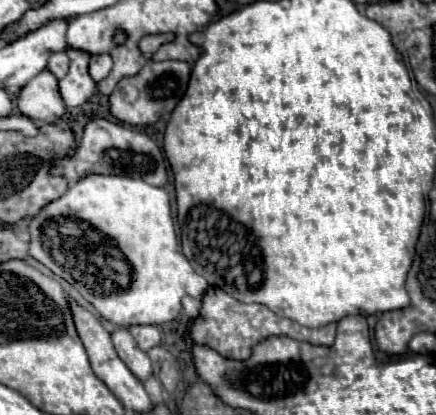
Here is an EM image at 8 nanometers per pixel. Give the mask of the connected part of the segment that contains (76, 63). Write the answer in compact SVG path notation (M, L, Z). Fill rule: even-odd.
M66 50L70 58L68 74L58 82L60 96L66 106L80 106L84 104L96 90L96 82L88 74L90 54L80 50Z

